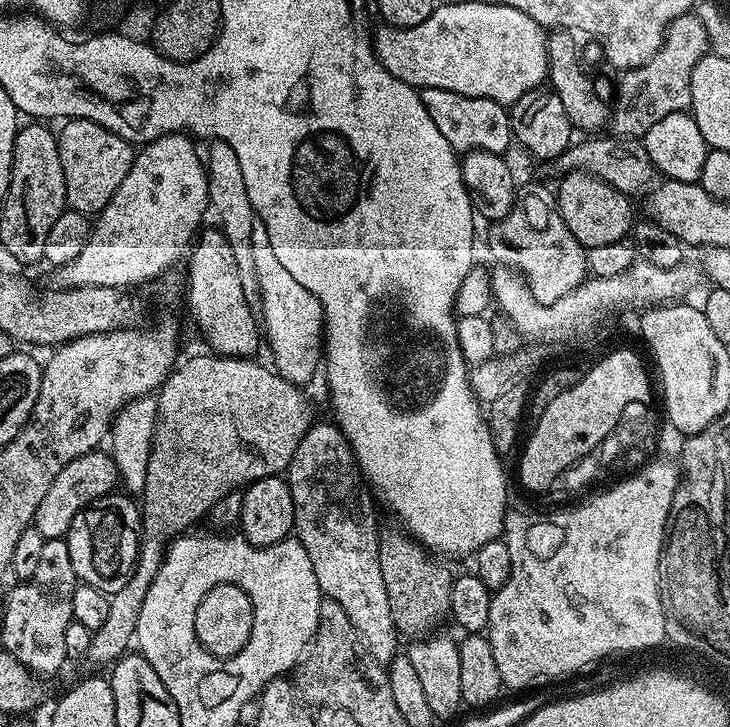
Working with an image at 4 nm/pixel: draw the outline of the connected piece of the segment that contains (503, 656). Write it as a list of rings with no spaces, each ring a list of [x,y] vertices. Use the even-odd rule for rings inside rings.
[[[653,458],[643,468],[630,476],[623,477],[607,490],[600,490],[593,500],[585,502],[581,508],[568,508],[565,512],[552,512],[549,516],[531,516],[528,512],[509,511],[504,517],[502,538],[510,550],[510,578],[506,586],[495,589],[490,602],[490,618],[486,635],[490,650],[494,650],[494,662],[498,665],[498,674],[502,674],[504,688],[540,688],[547,680],[560,680],[563,676],[572,676],[607,656],[616,656],[619,652],[644,652],[647,648],[656,648],[665,643],[664,615],[660,597],[660,551],[664,549],[664,538],[668,530],[668,515],[674,502],[674,490],[680,481],[675,463]]]

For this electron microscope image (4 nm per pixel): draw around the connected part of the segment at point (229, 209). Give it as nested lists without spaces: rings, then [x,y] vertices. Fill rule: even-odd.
[[[213,139],[206,152],[206,171],[208,173],[208,206],[211,215],[216,215],[215,223],[221,234],[230,242],[230,250],[234,250],[234,262],[238,262],[238,274],[242,278],[242,294],[246,294],[246,302],[253,310],[260,307],[260,291],[258,290],[258,273],[254,267],[254,250],[250,242],[250,234],[254,234],[256,212],[250,206],[250,194],[246,194],[246,182],[242,178],[242,166],[238,163],[238,154],[230,150],[225,140]]]

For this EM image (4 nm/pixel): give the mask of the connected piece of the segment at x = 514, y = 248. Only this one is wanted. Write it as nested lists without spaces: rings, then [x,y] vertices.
[[[528,184],[519,189],[506,218],[495,221],[488,232],[488,248],[497,265],[513,268],[530,286],[530,294],[540,304],[553,304],[589,279],[588,254],[583,244],[570,234],[556,208],[553,189],[544,184]]]

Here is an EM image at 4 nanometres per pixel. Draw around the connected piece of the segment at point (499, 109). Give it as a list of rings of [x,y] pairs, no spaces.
[[[437,88],[419,89],[422,106],[426,106],[426,114],[434,118],[434,126],[450,142],[457,153],[493,152],[499,156],[507,153],[508,147],[513,147],[512,118],[509,109],[490,98],[470,98],[466,94],[454,94],[450,90]]]

